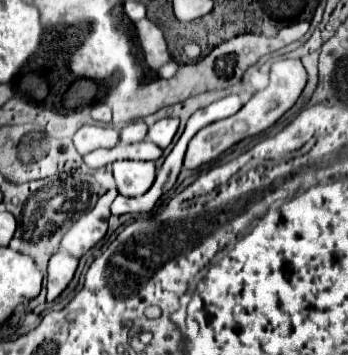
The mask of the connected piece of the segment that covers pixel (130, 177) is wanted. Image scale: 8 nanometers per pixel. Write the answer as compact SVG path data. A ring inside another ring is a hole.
M115 161L113 175L121 195L139 197L147 193L155 181L155 163L153 161Z

